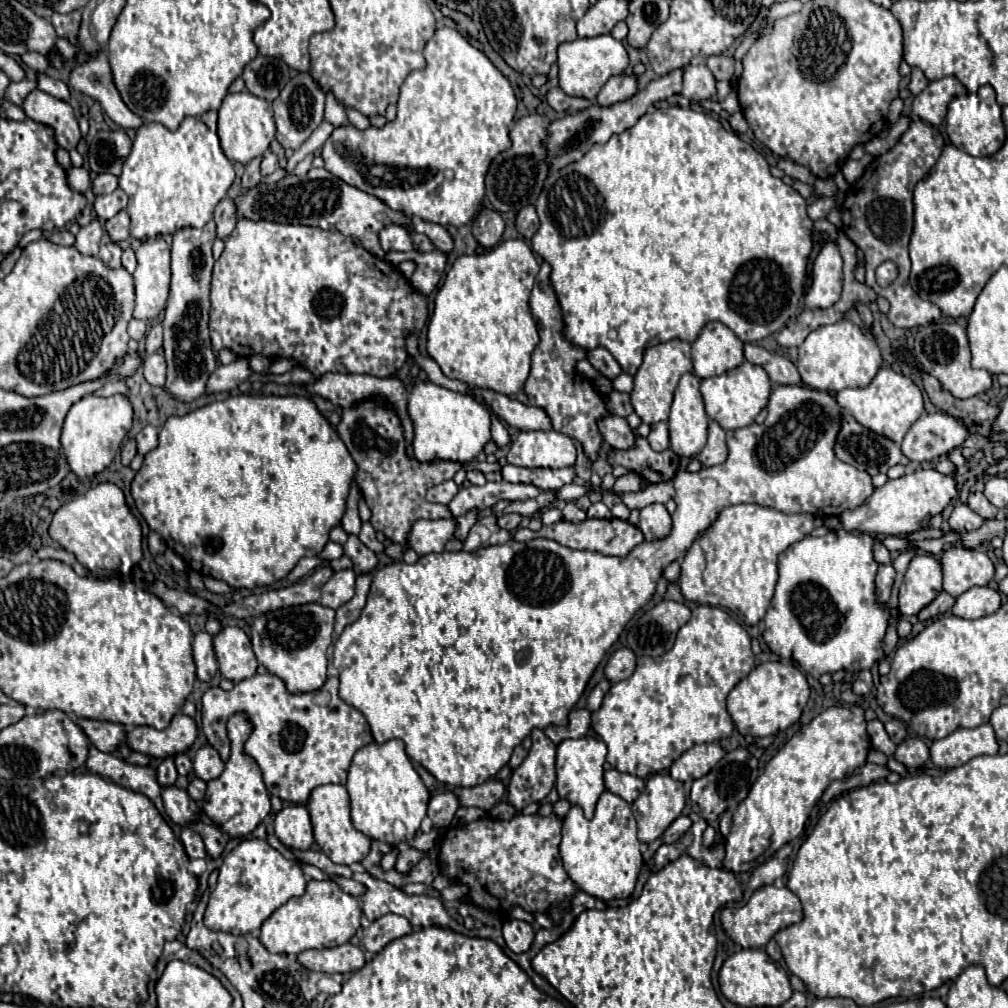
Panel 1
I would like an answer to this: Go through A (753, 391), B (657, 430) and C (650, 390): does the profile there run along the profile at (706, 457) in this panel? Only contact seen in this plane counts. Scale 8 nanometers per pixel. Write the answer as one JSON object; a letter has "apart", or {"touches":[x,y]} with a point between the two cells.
{"A":{"touches":[719,424]},"B":"apart","C":"apart"}

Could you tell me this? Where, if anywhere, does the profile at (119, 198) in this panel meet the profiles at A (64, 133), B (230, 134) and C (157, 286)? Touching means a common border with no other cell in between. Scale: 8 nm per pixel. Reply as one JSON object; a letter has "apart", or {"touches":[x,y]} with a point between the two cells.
{"A":"apart","B":"apart","C":"apart"}

